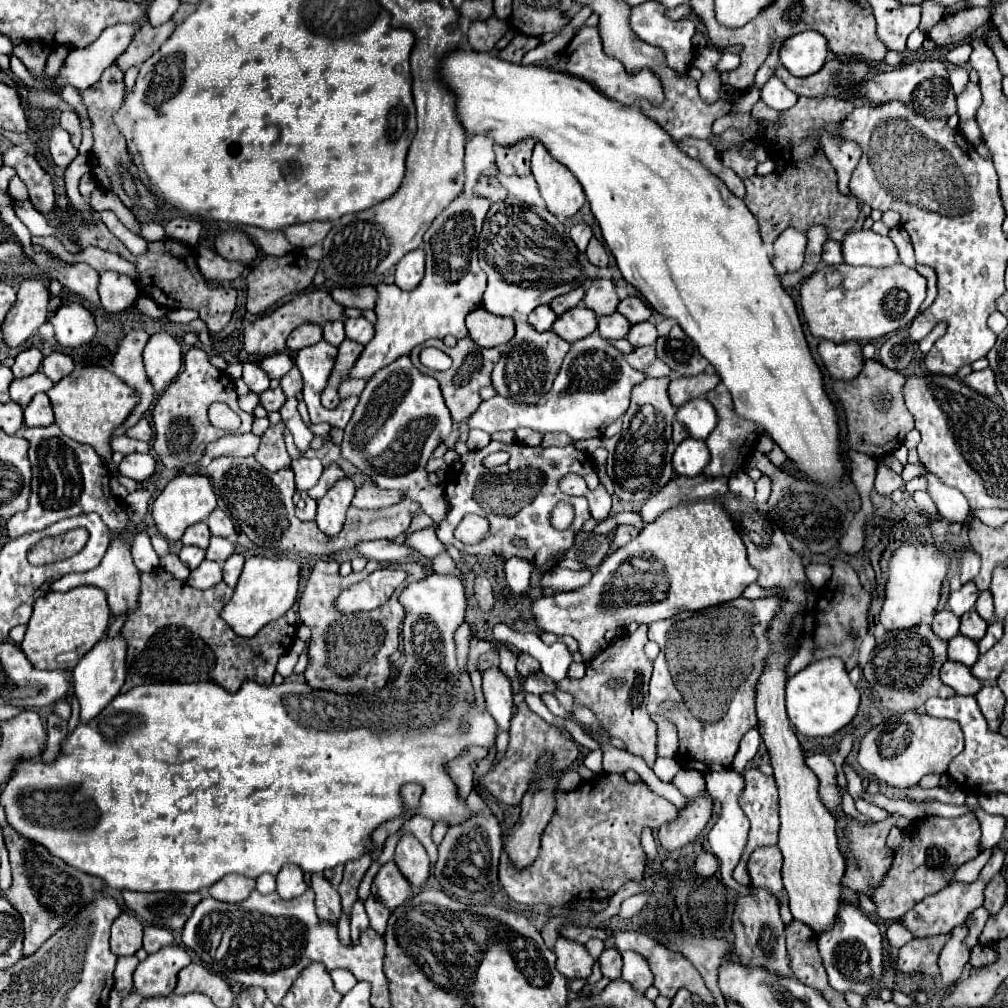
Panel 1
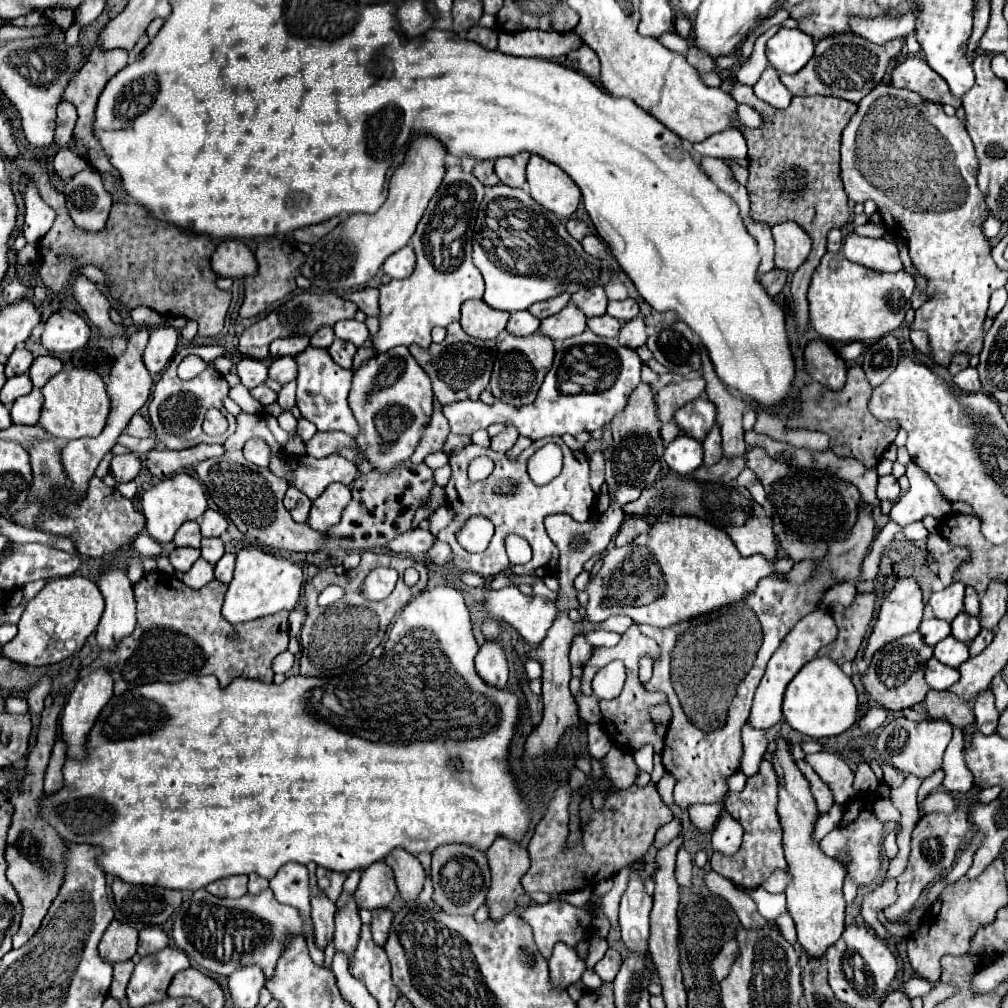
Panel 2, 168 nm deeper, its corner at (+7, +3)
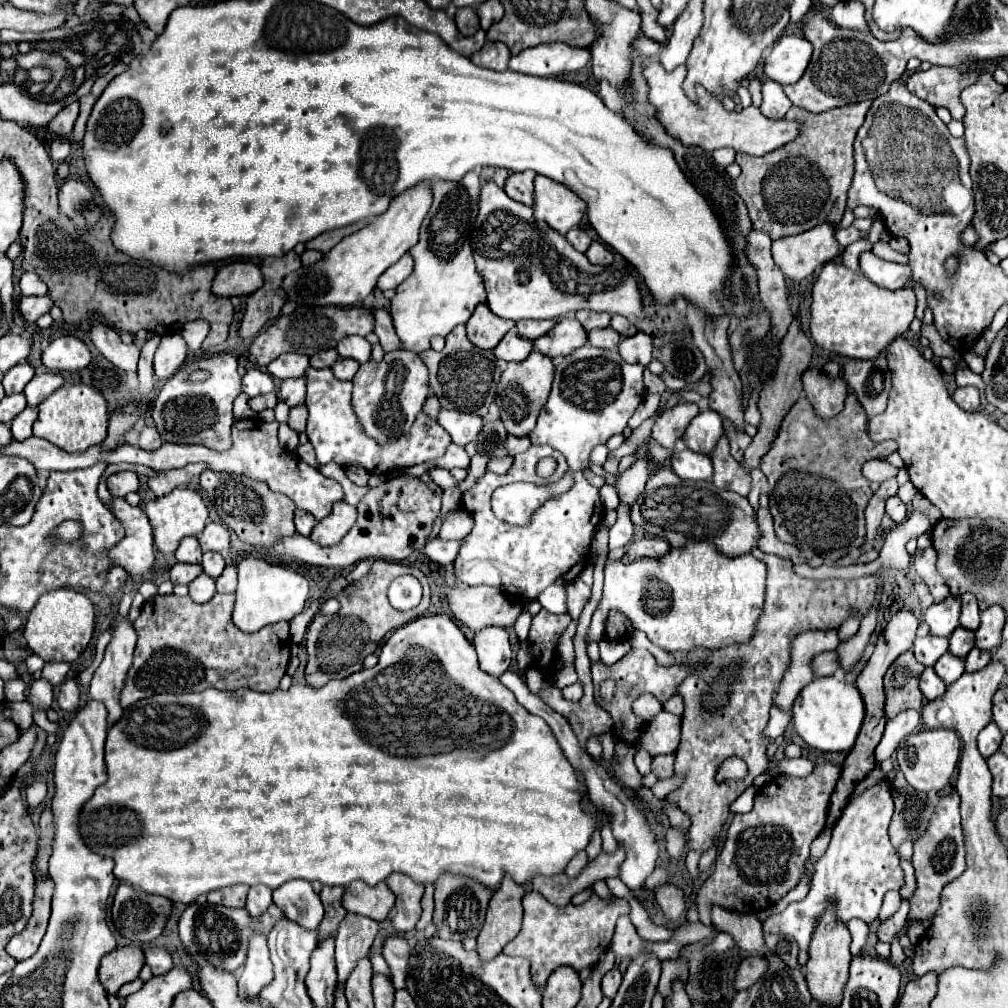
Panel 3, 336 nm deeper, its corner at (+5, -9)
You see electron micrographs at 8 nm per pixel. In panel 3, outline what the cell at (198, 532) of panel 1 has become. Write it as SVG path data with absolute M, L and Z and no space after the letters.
M184 538L176 550L176 560L178 562L188 562L188 564L200 564L202 562L202 550L198 544L198 538Z

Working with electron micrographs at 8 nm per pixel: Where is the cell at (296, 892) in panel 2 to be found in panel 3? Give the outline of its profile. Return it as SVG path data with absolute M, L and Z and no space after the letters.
M292 880L276 888L274 904L286 914L288 920L306 926L306 930L318 930L324 916L322 902L308 880Z

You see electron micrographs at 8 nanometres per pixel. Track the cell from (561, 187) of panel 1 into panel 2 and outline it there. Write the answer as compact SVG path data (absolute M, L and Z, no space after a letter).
M532 156L526 172L530 196L540 206L562 218L568 218L570 214L576 212L580 202L580 188L564 170L560 170L552 162L546 162L544 158Z

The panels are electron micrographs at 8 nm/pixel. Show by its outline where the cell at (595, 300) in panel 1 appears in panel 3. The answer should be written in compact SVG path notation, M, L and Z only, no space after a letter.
M580 310L576 312L578 322L584 326L584 330L594 330L594 328L606 328L610 326L610 314L608 312L590 312L590 310Z

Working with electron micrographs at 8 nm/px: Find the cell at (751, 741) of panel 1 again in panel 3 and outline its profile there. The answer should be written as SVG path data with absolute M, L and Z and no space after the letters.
M808 630L798 634L790 646L790 662L780 686L774 694L774 706L782 712L788 712L800 694L800 690L814 680L812 658L818 652L836 650L840 644L838 630Z

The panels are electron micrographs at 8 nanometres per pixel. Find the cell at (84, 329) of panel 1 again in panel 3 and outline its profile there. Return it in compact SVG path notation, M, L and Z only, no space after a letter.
M60 336L52 340L42 352L42 362L52 372L82 370L90 364L90 358L88 346L76 336Z

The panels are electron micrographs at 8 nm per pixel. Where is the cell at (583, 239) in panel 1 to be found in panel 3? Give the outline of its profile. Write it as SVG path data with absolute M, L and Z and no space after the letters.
M572 228L568 234L566 234L566 240L578 250L578 252L586 252L588 246L590 246L590 236L582 230L582 228Z

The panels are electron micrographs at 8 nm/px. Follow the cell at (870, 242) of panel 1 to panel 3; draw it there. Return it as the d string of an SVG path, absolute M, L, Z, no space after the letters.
M872 252L860 254L860 270L868 280L872 280L874 284L888 288L888 290L904 288L908 276L912 274L910 266L902 266L896 262L882 260Z

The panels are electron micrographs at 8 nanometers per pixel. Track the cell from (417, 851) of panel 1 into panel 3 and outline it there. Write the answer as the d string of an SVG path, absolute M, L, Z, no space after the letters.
M390 874L386 878L386 884L396 896L396 906L394 906L396 910L392 916L394 928L400 932L414 930L422 912L420 898L424 894L424 886L412 882L412 878L408 878L406 874Z

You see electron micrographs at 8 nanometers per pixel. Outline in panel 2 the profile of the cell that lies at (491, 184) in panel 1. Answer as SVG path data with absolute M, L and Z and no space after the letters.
M484 160L474 166L474 176L484 184L484 186L494 186L498 184L498 176L494 172L494 160Z

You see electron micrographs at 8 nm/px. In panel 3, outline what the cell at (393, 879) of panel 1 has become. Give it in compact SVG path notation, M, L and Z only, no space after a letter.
M352 882L352 886L346 886L344 908L348 912L362 914L380 922L388 918L390 910L394 908L394 894L392 890L388 890L386 882L380 882L380 886L368 886L366 882Z

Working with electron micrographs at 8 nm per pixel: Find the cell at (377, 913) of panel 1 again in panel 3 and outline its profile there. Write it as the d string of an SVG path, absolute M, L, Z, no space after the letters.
M390 936L382 946L382 956L390 968L394 988L404 988L404 978L408 972L408 942L404 938Z

